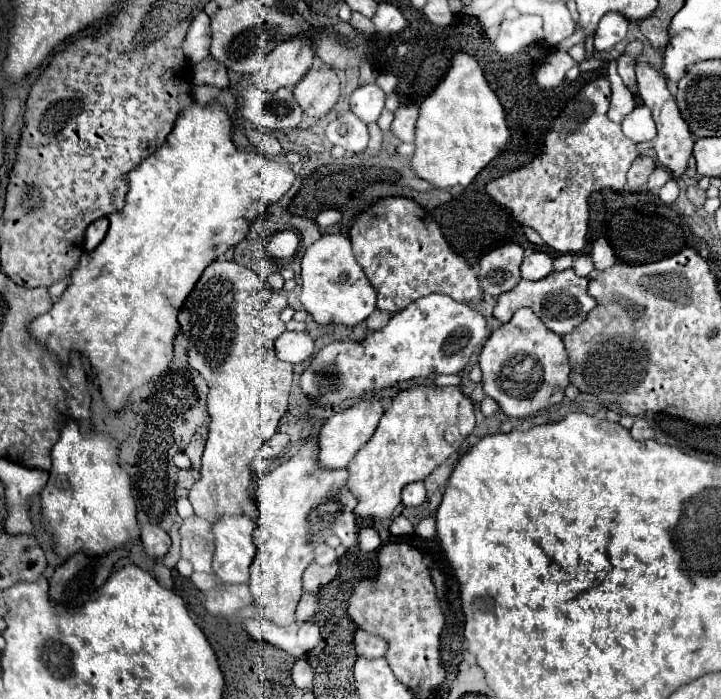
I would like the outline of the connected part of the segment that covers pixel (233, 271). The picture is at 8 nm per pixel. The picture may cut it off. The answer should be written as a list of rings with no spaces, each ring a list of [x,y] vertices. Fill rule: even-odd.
[[[214,261],[210,263],[202,277],[198,279],[192,293],[186,297],[178,323],[180,331],[190,343],[188,365],[196,369],[202,379],[208,383],[208,439],[202,455],[200,479],[192,485],[188,499],[194,507],[194,513],[210,523],[218,515],[232,515],[242,509],[242,503],[248,499],[248,487],[254,483],[250,463],[258,457],[258,449],[264,441],[278,431],[280,419],[288,413],[288,395],[292,385],[292,363],[284,363],[274,353],[274,341],[284,333],[284,323],[280,321],[282,309],[288,307],[288,301],[282,293],[274,291],[256,271],[242,267],[234,261]]]

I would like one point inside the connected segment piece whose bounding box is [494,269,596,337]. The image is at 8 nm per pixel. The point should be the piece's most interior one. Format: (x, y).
(561, 300)

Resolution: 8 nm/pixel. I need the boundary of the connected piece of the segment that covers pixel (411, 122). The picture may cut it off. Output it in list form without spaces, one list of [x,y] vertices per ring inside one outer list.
[[[402,105],[394,113],[392,121],[392,133],[404,141],[404,143],[414,143],[416,137],[416,119],[418,119],[418,107],[416,105]]]

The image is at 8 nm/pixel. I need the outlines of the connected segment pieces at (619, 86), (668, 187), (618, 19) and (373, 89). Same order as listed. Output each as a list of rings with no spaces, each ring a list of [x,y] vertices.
[[[610,79],[612,83],[612,97],[610,97],[610,111],[608,117],[614,123],[622,123],[622,119],[634,111],[636,99],[632,91],[622,83],[622,79]]]
[[[674,179],[668,181],[659,193],[659,199],[664,204],[673,203],[679,196],[679,187]]]
[[[618,13],[606,15],[606,19],[598,23],[598,29],[594,33],[596,51],[612,49],[616,43],[620,43],[626,37],[626,29],[628,29],[628,19],[624,15]]]
[[[376,83],[362,85],[350,95],[350,109],[364,123],[376,123],[384,109],[384,97],[384,91]]]

